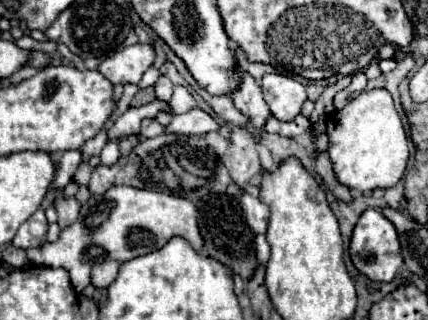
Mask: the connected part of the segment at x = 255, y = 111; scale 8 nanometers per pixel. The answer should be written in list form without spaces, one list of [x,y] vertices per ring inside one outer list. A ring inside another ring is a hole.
[[[235,66],[237,72],[241,74],[241,82],[237,86],[237,90],[231,94],[233,104],[247,116],[249,126],[253,128],[263,128],[265,120],[269,118],[269,106],[263,100],[263,92],[261,86],[251,78],[251,74],[243,72],[239,66]]]

